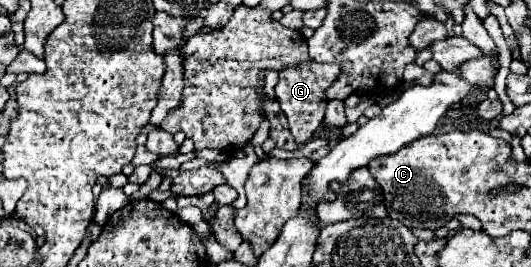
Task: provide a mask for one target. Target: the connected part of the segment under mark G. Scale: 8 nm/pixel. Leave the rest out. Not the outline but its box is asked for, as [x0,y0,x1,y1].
[274,61,340,143]

